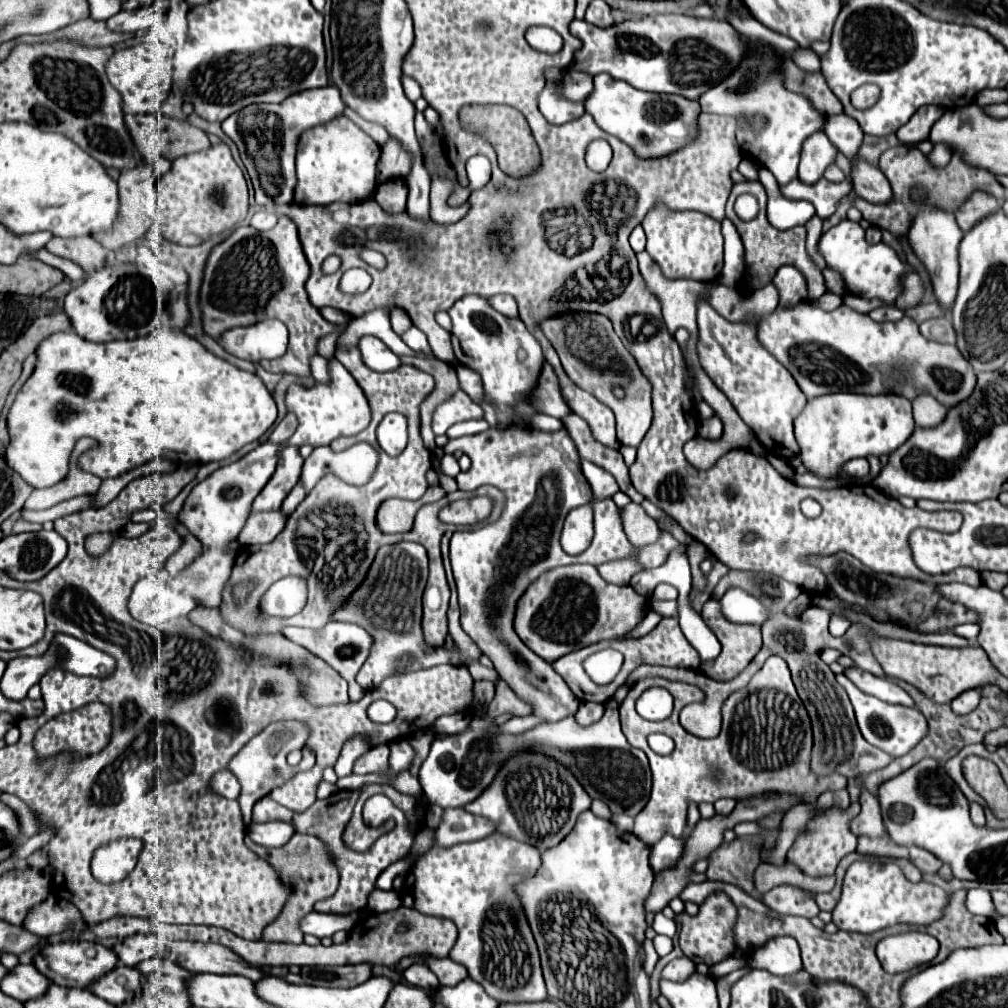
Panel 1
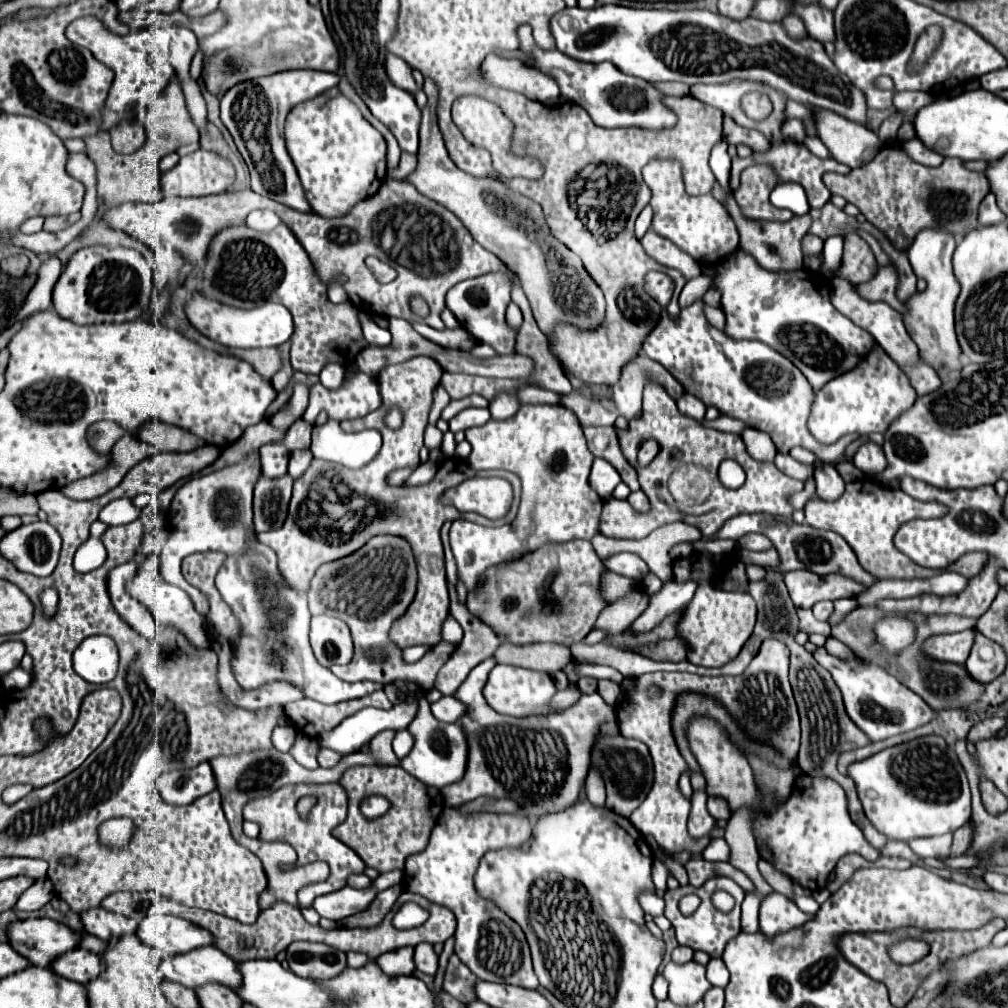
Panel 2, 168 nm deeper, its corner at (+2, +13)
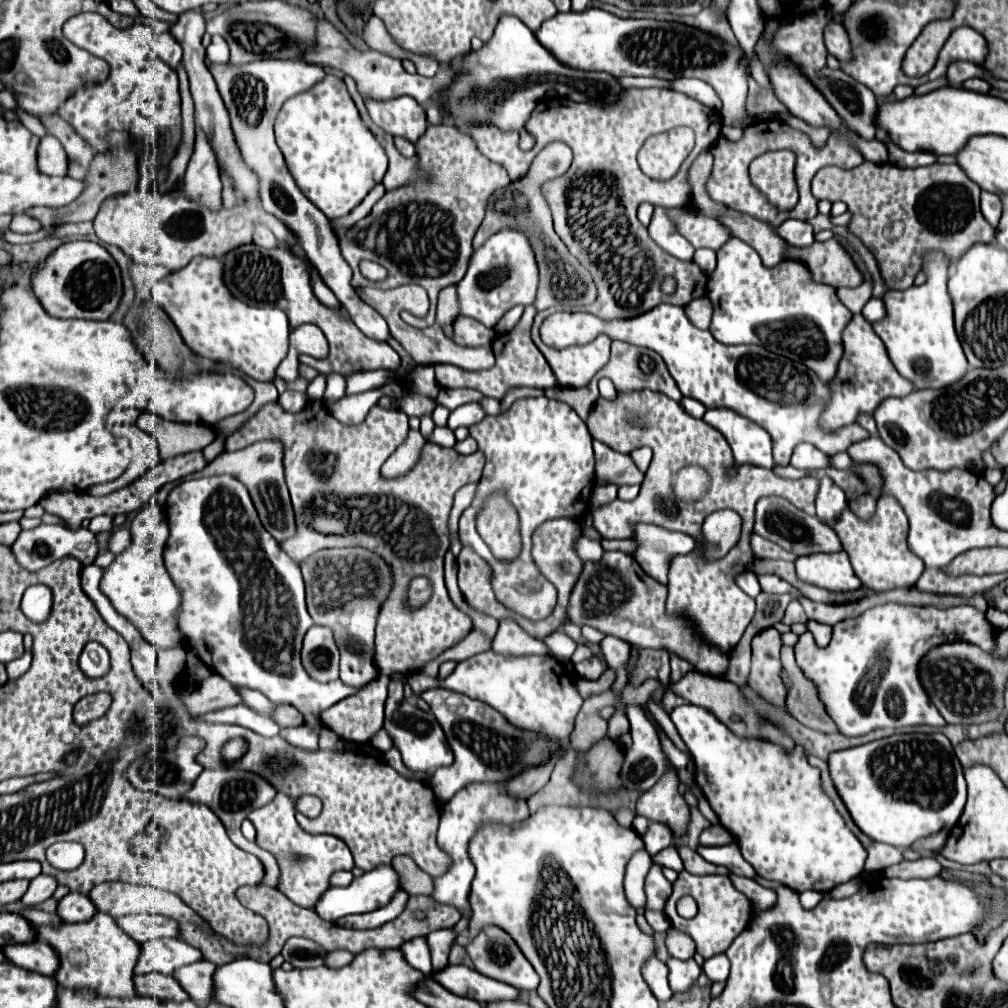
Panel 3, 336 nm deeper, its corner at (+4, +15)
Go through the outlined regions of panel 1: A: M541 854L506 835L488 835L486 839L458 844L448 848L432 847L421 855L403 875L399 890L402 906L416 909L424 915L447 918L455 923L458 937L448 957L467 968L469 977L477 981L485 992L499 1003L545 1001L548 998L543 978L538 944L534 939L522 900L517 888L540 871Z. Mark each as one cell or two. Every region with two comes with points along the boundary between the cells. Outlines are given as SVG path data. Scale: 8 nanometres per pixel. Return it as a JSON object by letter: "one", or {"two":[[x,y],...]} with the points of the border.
{"A":"one"}

